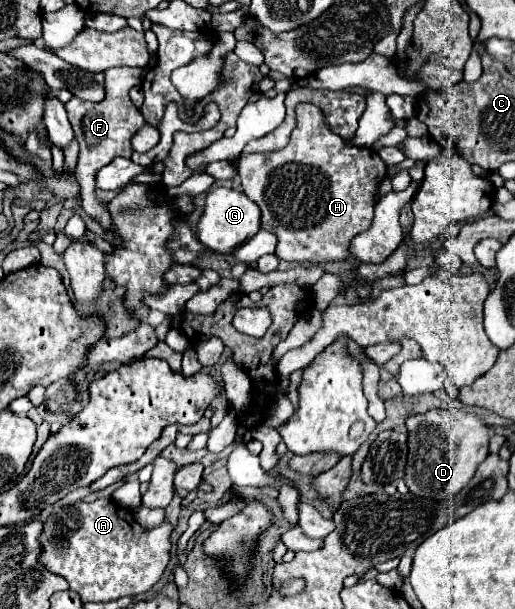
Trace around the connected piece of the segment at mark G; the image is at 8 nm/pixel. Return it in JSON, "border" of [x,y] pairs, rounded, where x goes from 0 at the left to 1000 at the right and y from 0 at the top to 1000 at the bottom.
{"border":[[[427,305],[408,312],[400,322],[400,342],[384,365],[381,388],[404,411],[450,414],[458,404],[466,404],[505,378],[505,355],[505,342],[474,315]]]}

